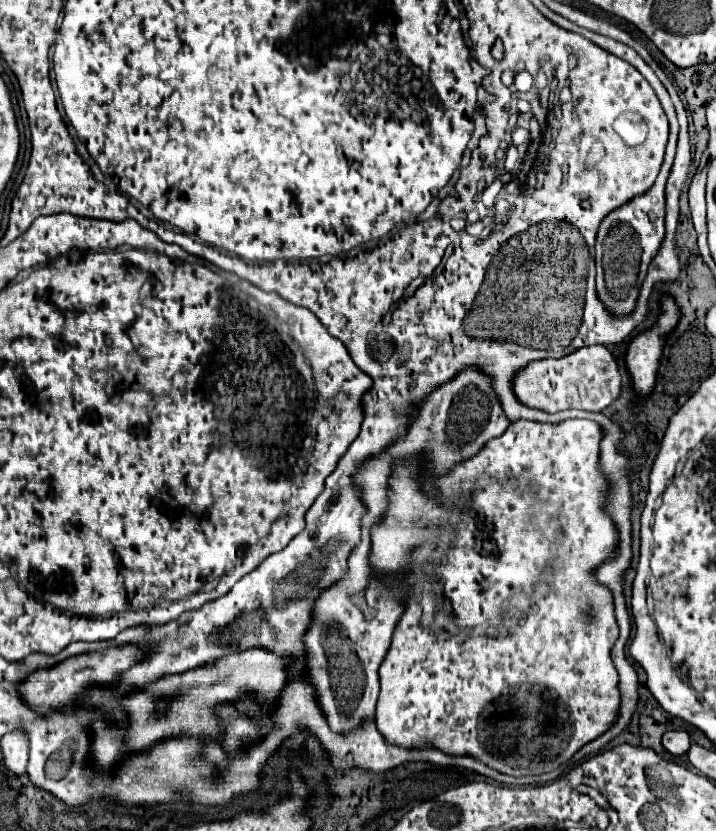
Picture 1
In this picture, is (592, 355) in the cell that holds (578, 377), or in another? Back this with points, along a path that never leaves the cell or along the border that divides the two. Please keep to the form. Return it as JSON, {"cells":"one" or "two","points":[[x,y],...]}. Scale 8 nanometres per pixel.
{"cells":"one","points":[[587,367]]}

